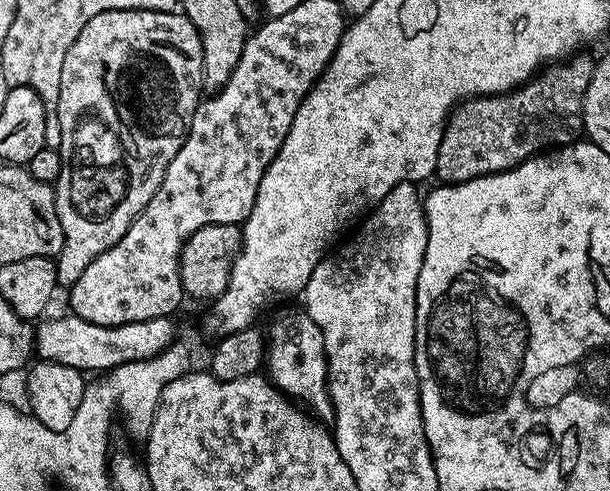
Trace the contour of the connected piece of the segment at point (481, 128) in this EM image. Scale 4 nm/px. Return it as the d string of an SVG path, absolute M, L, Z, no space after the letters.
M577 54L563 62L547 65L543 70L537 72L527 84L522 84L519 88L512 89L511 92L501 92L499 96L473 96L470 100L459 101L444 122L442 142L438 146L438 162L436 163L436 171L434 173L435 179L440 179L437 181L444 184L464 184L467 180L473 180L479 176L492 176L495 172L508 172L510 169L518 167L522 161L531 160L533 156L543 153L545 150L552 150L557 146L565 144L577 143L581 139L584 130L584 99L590 86L594 67L593 57L590 58L584 55Z

